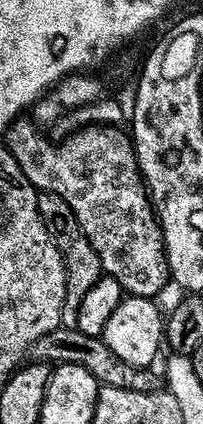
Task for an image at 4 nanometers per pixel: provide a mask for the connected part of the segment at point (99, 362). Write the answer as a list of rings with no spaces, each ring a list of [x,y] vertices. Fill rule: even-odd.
[[[61,327],[54,331],[46,331],[42,339],[34,339],[34,343],[30,343],[26,357],[29,362],[47,363],[52,367],[58,365],[86,367],[86,371],[90,371],[90,375],[94,375],[94,379],[100,382],[101,386],[109,385],[112,388],[146,393],[159,390],[162,385],[162,377],[159,372],[151,373],[153,371],[151,368],[125,363],[124,360],[118,359],[118,355],[114,355],[114,351],[110,351],[103,337],[82,335],[82,331],[75,328]]]

